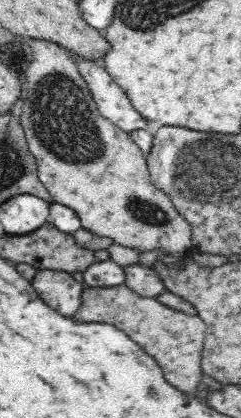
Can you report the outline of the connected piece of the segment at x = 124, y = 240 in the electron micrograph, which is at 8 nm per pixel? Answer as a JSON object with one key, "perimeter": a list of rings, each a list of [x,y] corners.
{"perimeter":[[[31,39],[30,48],[32,60],[24,71],[27,101],[21,113],[21,125],[29,151],[35,155],[39,165],[38,179],[48,190],[52,202],[77,211],[82,228],[95,236],[109,238],[139,253],[160,249],[171,255],[188,257],[194,250],[191,226],[175,209],[169,197],[153,186],[146,156],[131,139],[130,132],[123,131],[117,124],[99,115],[87,82],[79,73],[68,49],[43,39]]]}

